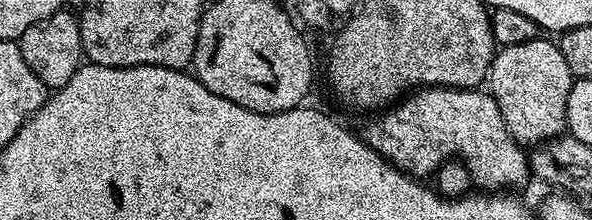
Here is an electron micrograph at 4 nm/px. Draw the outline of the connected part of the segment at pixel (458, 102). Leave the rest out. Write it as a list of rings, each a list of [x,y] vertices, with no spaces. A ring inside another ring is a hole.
[[[421,87],[373,117],[376,118],[362,132],[363,140],[368,142],[371,149],[377,149],[394,168],[401,169],[409,177],[431,178],[436,170],[456,158],[468,168],[473,182],[484,191],[516,191],[519,185],[530,181],[529,154],[525,146],[518,144],[510,135],[506,119],[502,119],[502,111],[491,92],[481,91],[479,88]]]

